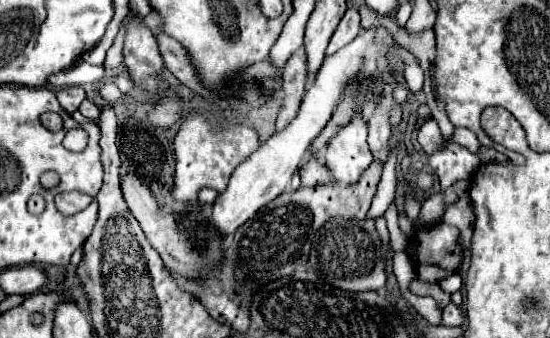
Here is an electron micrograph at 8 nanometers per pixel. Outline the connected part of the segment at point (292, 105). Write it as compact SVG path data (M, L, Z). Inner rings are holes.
M297 51L293 53L291 59L287 59L285 67L283 67L283 107L279 111L277 117L277 131L283 129L293 117L295 111L299 109L299 103L305 95L305 87L307 87L307 59L305 59L305 51Z

